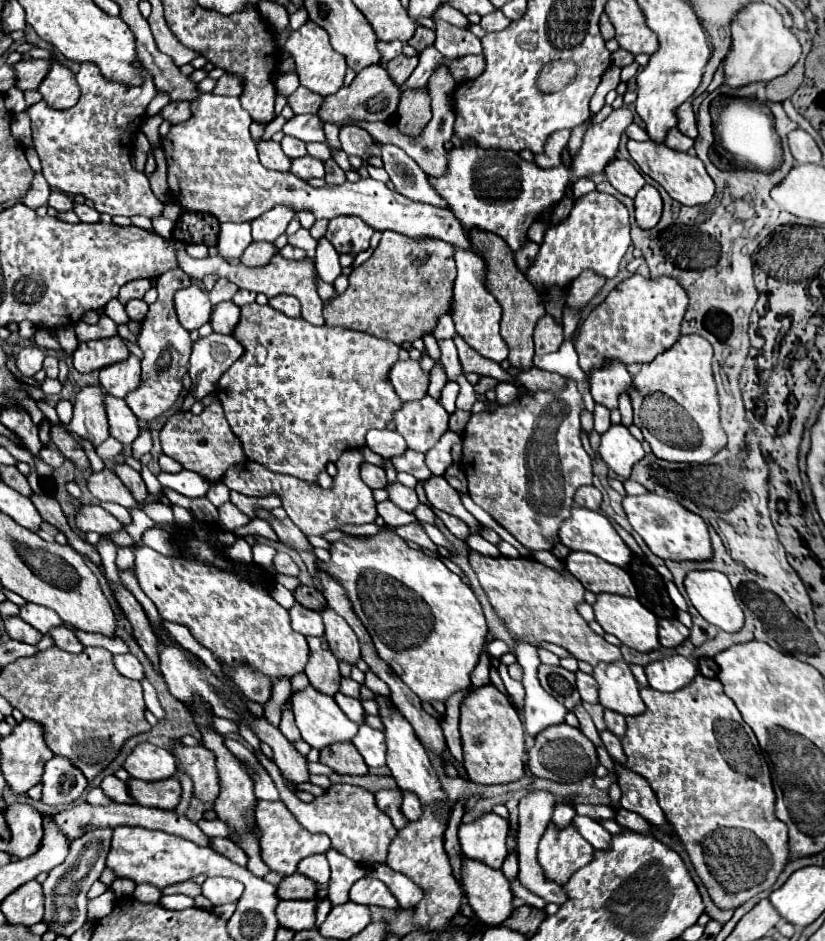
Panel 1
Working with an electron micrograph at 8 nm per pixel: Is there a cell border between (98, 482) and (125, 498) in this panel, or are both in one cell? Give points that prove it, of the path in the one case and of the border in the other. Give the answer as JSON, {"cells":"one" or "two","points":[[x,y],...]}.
{"cells":"one","points":[[111,490]]}

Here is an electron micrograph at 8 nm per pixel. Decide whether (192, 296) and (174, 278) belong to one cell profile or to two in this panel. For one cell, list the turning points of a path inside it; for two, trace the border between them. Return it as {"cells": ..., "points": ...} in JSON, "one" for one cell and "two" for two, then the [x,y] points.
{"cells":"two","points":[[190,332],[179,321],[175,311],[174,296],[177,291],[192,285]]}

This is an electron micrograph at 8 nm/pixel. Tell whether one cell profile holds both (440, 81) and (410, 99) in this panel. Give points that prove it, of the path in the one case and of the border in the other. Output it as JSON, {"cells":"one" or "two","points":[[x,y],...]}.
{"cells":"two","points":[[394,122],[403,135],[418,138],[423,133],[427,123],[432,119],[430,97],[427,88]]}

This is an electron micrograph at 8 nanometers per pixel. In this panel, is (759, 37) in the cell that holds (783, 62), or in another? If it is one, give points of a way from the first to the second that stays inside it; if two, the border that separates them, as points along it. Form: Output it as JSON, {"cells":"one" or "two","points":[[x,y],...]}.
{"cells":"one","points":[[775,50]]}

